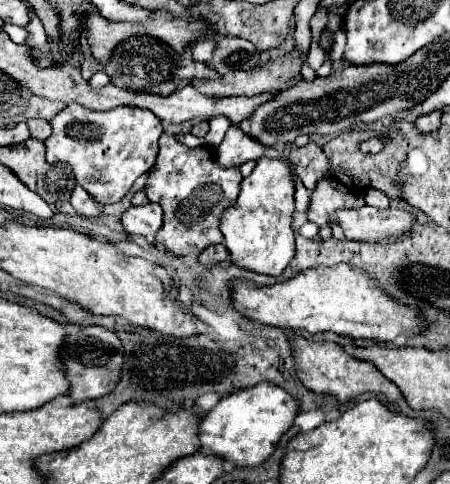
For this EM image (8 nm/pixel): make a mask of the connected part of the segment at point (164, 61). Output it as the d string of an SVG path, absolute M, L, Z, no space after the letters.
M81 31L81 49L85 55L83 69L89 69L91 73L95 71L105 71L111 77L111 83L129 91L129 93L155 93L155 95L171 95L175 89L181 89L185 85L191 85L193 79L209 79L209 77L219 77L215 69L211 69L207 63L197 63L191 57L191 45L187 45L181 53L177 53L173 47L163 43L161 39L155 39L151 35L135 35L125 41L121 41L107 63L97 61L91 55L87 35Z

